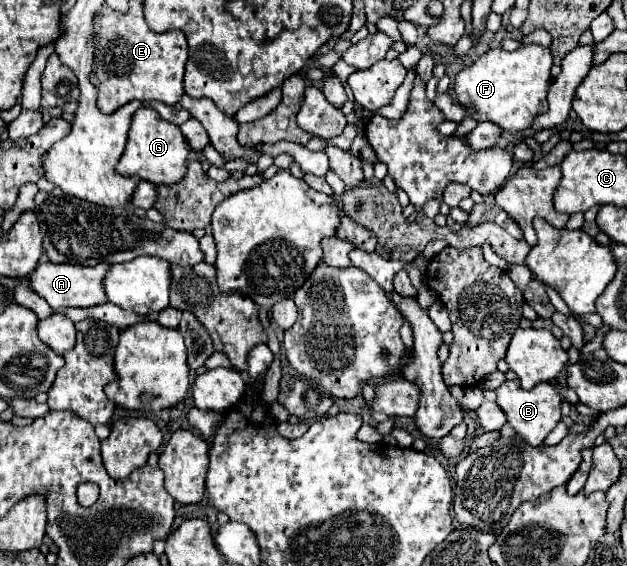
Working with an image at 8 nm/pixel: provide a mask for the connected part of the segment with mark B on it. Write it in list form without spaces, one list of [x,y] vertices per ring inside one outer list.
[[[506,380],[502,386],[496,388],[496,404],[502,408],[502,412],[506,412],[506,420],[516,430],[516,434],[522,436],[532,446],[540,446],[544,438],[560,422],[562,398],[558,396],[556,388],[550,382],[542,382],[532,390],[522,390],[518,380]]]

